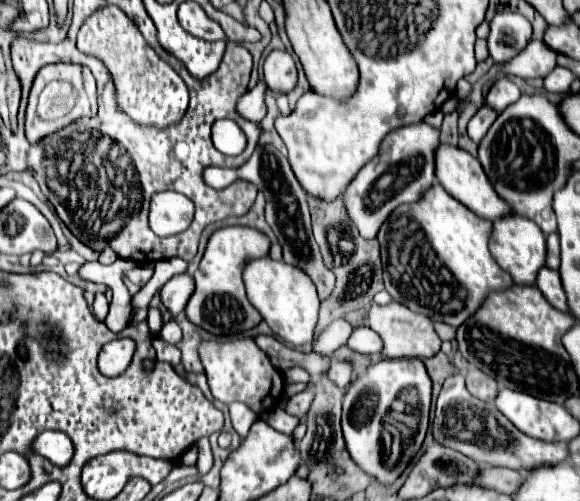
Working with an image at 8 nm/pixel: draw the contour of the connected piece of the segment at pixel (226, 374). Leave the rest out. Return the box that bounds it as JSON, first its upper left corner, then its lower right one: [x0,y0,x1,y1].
[199,338,283,416]

